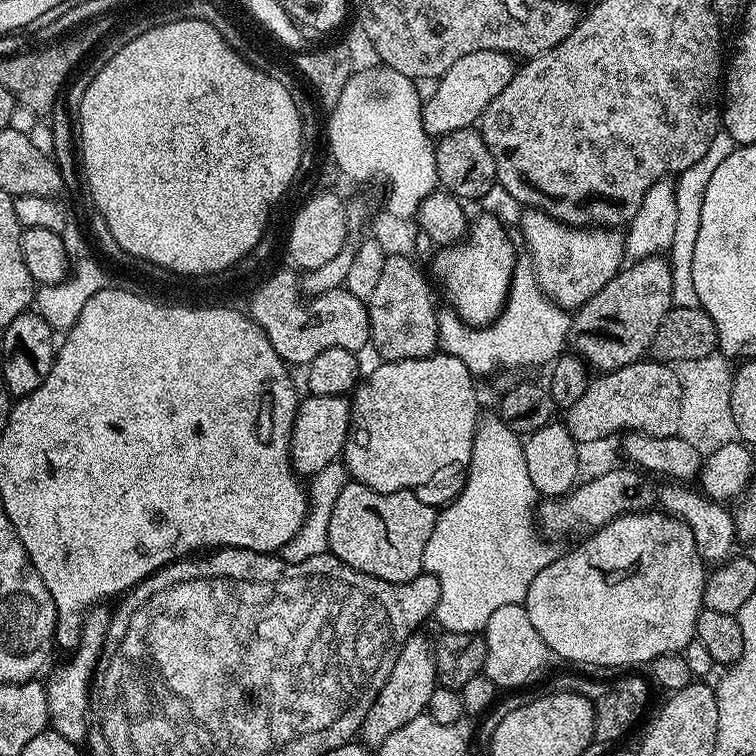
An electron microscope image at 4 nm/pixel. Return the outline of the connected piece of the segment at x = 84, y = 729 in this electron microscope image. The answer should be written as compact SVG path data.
M97 606L84 617L84 625L80 631L78 646L71 649L68 661L61 668L52 672L52 677L46 680L48 689L48 722L51 728L71 744L80 746L88 739L88 718L90 715L90 693L94 688L96 663L100 661L102 646L106 642L109 609Z

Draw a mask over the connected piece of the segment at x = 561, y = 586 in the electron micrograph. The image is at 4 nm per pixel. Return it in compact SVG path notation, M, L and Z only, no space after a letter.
M645 510L643 512L626 512L623 516L616 516L610 522L606 522L602 527L596 529L595 532L585 535L579 541L577 548L572 548L568 553L557 555L554 562L550 562L550 566L546 566L546 570L542 570L542 574L538 574L538 578L534 578L534 582L530 582L530 590L526 590L526 598L524 599L524 609L526 614L530 614L530 623L533 624L534 630L538 630L538 634L542 634L542 642L548 647L549 653L553 657L561 656L564 660L569 660L572 664L593 664L596 668L624 668L620 670L628 670L631 664L640 664L647 666L651 660L658 658L662 654L670 654L671 652L680 654L691 640L696 639L696 623L698 622L698 614L704 608L704 581L706 579L706 561L698 554L698 546L694 546L694 534L690 534L690 526L686 526L686 522L682 522L678 518L668 515L663 510Z

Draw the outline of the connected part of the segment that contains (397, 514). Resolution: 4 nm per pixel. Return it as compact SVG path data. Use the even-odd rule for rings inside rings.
M348 482L338 494L338 500L330 513L327 551L346 562L346 566L362 570L362 574L370 574L374 578L395 584L410 582L424 572L426 542L430 542L430 534L434 534L437 515L437 509L432 509L415 491L375 492L361 484Z

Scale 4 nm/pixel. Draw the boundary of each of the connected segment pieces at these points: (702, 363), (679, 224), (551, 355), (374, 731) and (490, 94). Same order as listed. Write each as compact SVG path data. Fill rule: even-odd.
M715 351L706 358L681 360L674 369L681 386L677 435L701 450L707 449L709 444L711 449L720 449L723 445L737 443L740 435L738 426L735 425L733 410L730 408L734 375L731 361L722 352Z
M721 130L714 134L706 154L694 162L685 172L675 177L676 201L678 202L678 219L674 225L674 242L670 249L672 266L672 303L678 308L699 308L698 290L694 290L694 242L698 242L698 226L702 226L702 198L706 198L706 186L710 186L710 174L722 166L722 162L738 147L730 134Z
M528 262L517 263L512 275L512 285L508 291L508 301L498 314L498 318L493 320L491 324L479 326L466 324L461 316L457 316L451 310L437 311L436 318L438 338L440 339L439 351L443 355L458 358L458 362L466 365L471 370L473 377L476 378L490 375L495 368L536 368L539 364L551 365L565 351L570 340L570 329L572 327L572 316L565 309L559 308L540 289L532 265Z
M413 634L400 648L398 658L394 662L394 670L390 670L390 678L386 678L386 686L378 690L378 698L374 698L374 706L366 714L358 733L359 743L369 749L378 750L394 730L402 730L406 722L414 722L414 718L425 715L430 694L438 687L436 679L436 653L431 639Z
M477 50L462 54L462 58L453 62L450 70L446 70L446 74L442 74L440 79L435 81L433 88L436 89L429 96L427 94L423 101L421 118L425 134L431 138L439 138L447 132L473 127L486 106L490 106L490 102L494 102L494 98L498 98L498 94L506 90L516 70L517 65L507 52Z

